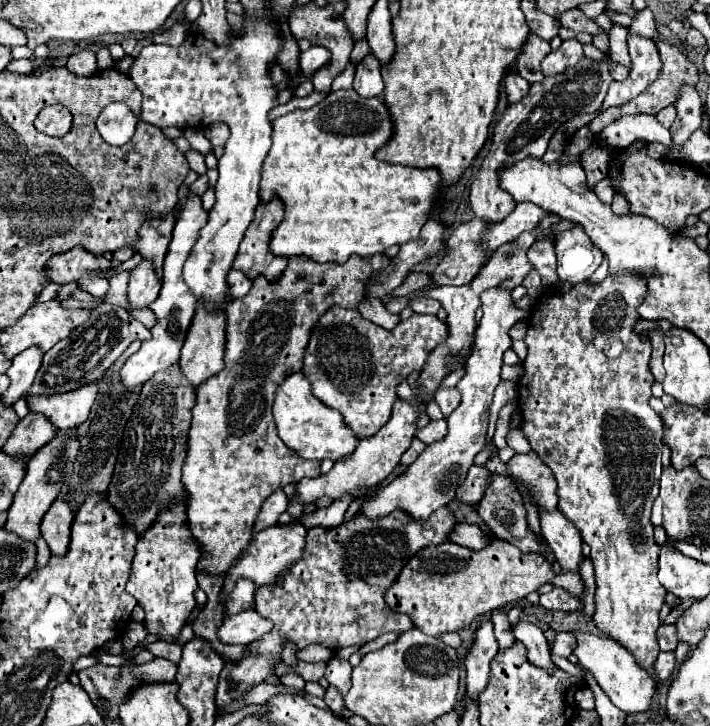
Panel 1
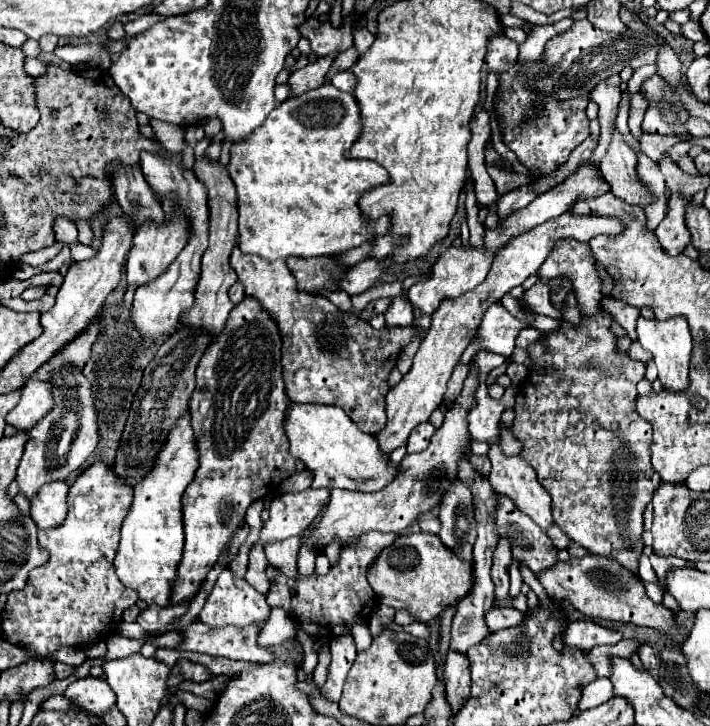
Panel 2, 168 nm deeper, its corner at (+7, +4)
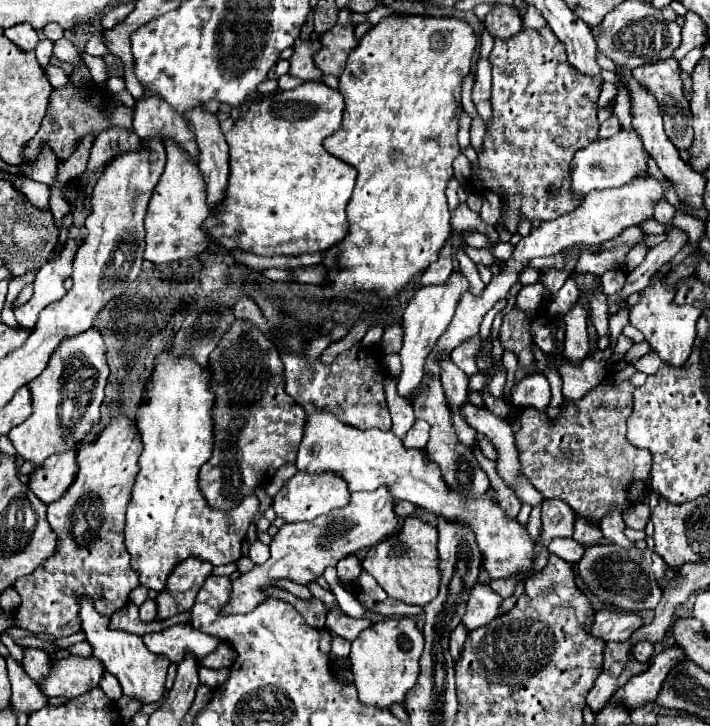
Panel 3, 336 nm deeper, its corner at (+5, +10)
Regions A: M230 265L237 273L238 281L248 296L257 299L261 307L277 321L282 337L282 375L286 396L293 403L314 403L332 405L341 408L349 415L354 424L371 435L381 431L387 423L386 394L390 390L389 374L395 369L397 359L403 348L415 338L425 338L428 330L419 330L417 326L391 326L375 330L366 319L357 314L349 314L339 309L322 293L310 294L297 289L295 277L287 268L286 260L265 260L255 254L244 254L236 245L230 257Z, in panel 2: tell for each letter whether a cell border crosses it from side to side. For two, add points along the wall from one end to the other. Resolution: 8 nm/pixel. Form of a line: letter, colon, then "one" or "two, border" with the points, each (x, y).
A: one

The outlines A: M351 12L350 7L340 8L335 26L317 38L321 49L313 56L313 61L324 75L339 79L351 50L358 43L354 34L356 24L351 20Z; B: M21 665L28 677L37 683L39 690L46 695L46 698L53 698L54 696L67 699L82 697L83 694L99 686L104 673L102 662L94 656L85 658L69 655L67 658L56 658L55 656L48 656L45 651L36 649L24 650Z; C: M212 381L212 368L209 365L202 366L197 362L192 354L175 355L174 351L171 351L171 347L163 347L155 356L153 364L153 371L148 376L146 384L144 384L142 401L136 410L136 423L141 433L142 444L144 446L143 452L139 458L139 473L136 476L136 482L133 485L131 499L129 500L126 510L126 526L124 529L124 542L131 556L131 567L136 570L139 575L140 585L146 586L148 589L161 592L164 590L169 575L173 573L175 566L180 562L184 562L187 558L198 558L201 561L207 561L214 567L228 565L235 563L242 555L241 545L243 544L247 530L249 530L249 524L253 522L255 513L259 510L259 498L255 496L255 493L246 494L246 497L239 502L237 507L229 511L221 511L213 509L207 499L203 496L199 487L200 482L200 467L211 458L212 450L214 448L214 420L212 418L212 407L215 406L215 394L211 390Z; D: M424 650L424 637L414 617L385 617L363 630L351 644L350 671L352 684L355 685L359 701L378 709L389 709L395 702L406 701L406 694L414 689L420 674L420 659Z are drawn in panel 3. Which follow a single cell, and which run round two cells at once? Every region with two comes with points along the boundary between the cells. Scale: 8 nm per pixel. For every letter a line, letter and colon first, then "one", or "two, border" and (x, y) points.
A: one
B: two, border (50, 657), (49, 672), (37, 683)
C: one
D: one

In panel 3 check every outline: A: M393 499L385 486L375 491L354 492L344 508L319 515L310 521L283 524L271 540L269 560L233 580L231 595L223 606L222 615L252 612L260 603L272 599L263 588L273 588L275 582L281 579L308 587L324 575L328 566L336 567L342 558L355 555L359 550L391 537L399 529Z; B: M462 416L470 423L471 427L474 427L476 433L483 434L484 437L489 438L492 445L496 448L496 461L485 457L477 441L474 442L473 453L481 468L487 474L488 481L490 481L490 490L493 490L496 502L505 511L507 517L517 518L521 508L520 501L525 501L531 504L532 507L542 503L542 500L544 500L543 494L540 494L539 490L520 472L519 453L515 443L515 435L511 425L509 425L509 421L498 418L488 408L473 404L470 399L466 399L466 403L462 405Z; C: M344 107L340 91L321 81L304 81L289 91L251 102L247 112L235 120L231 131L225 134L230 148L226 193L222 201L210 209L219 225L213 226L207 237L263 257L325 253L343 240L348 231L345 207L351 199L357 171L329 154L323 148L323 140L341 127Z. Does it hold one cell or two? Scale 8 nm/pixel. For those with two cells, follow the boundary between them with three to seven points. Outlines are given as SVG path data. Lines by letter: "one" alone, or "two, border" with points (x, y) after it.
A: one
B: two, border (496, 461), (495, 465), (498, 475), (520, 500)
C: one

